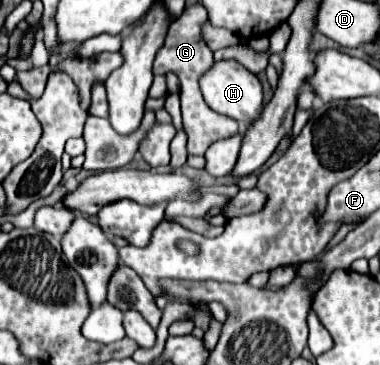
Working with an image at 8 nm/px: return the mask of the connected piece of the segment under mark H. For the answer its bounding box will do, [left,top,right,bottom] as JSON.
[201,60,263,126]

